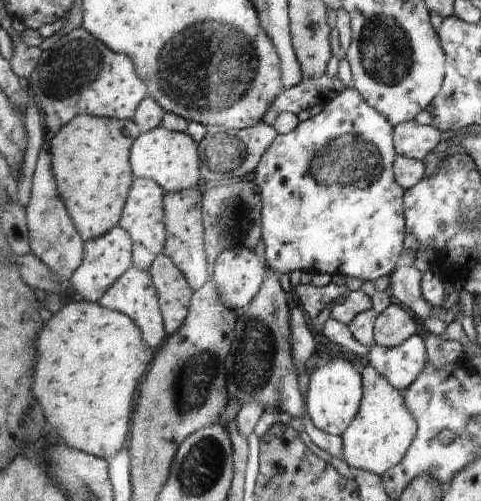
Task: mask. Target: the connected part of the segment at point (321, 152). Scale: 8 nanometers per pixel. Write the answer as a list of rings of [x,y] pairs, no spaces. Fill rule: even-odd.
[[[345,88],[324,106],[314,110],[311,117],[300,122],[292,132],[278,135],[257,164],[257,168],[254,170],[255,179],[252,181],[255,186],[258,186],[261,194],[261,239],[265,244],[263,252],[270,263],[270,268],[277,271],[279,275],[290,274],[293,270],[312,270],[313,272],[326,272],[330,275],[341,273],[342,276],[352,276],[363,281],[378,280],[380,276],[390,275],[390,272],[394,270],[394,264],[398,262],[398,258],[402,254],[402,240],[406,236],[405,214],[402,214],[402,188],[400,188],[401,184],[397,182],[393,171],[393,163],[396,161],[397,155],[396,145],[393,142],[393,124],[381,111],[371,107],[362,98],[360,92],[354,88]]]

